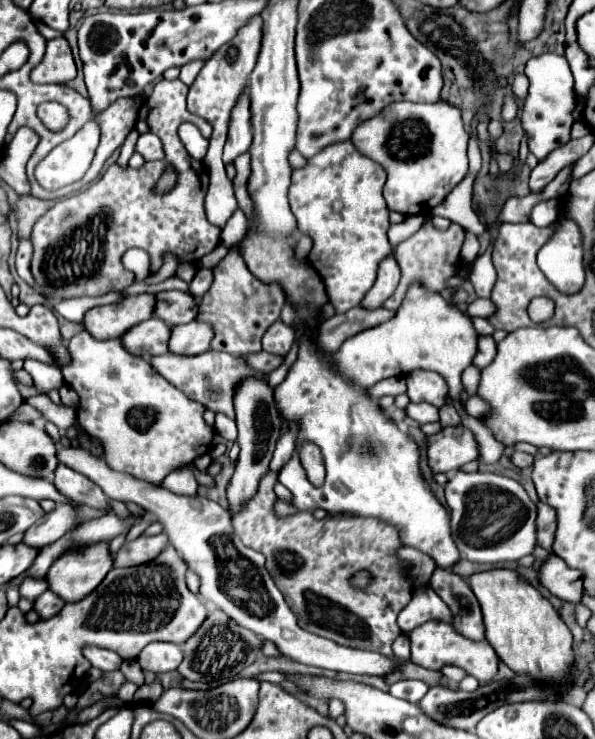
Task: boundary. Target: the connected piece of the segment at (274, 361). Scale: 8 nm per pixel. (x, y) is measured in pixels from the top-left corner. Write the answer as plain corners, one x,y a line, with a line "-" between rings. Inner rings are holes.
260,350
260,352
256,352
256,354
246,354
246,356
242,356
242,360
244,360
252,370
262,372
262,374
270,374
272,370
280,368
282,362
284,362
282,356
276,356
276,354
264,352
264,350

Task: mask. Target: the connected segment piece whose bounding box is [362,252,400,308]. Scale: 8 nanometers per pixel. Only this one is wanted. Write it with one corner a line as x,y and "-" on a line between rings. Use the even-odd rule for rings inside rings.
394,252
386,256
378,266
378,278
376,284
370,288
366,298
362,300
364,308
378,308
386,298
390,298
400,282
400,266
396,262

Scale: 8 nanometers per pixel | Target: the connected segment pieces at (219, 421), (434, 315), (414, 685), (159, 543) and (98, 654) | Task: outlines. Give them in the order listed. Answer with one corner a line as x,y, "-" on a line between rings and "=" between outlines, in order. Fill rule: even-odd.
216,414
216,424
214,424
214,428
216,428
216,432
218,432
222,438
226,438
226,440
230,440
230,442
236,440
236,426
232,426
232,422
234,422
234,420
226,418
224,414
=
410,286
406,300
402,302
398,314
392,320
368,328
364,332
358,332
356,336
344,340
340,350
332,354
332,368
340,378
344,378
356,388
368,388
392,376
406,376
416,368
438,372
448,384
449,395
453,400
452,405
461,417
462,426
470,428
472,434
476,436
480,448
480,462
496,464
498,458
502,456
504,444
500,444
492,436
492,432
480,424
480,420
476,422
476,418
470,416
461,404
460,374
464,368
470,366
476,354
476,340
478,340
478,332
472,328
468,314
460,312
438,292
430,292
420,286
=
400,680
390,686
390,694
408,702
420,702
422,696
428,692
428,686
420,680
=
156,534
156,536
140,536
130,544
124,544
120,552
114,556
114,566
140,566
144,562
150,562
156,558
156,554
162,554
162,550
168,546
168,536
=
88,646
84,648
84,656
90,660
92,666
100,668
102,672
110,672
110,670
118,670
122,664
122,658
112,652
112,650
104,650
104,648
96,648
96,646

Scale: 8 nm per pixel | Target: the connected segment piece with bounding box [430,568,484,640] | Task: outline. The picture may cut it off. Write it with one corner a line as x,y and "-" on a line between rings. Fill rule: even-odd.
440,568
434,570
434,574
430,578
430,586
452,610
452,614
454,614
452,626
460,634
466,634
466,638
484,640
484,624
482,624
480,604
474,596
472,588
454,572
440,570

